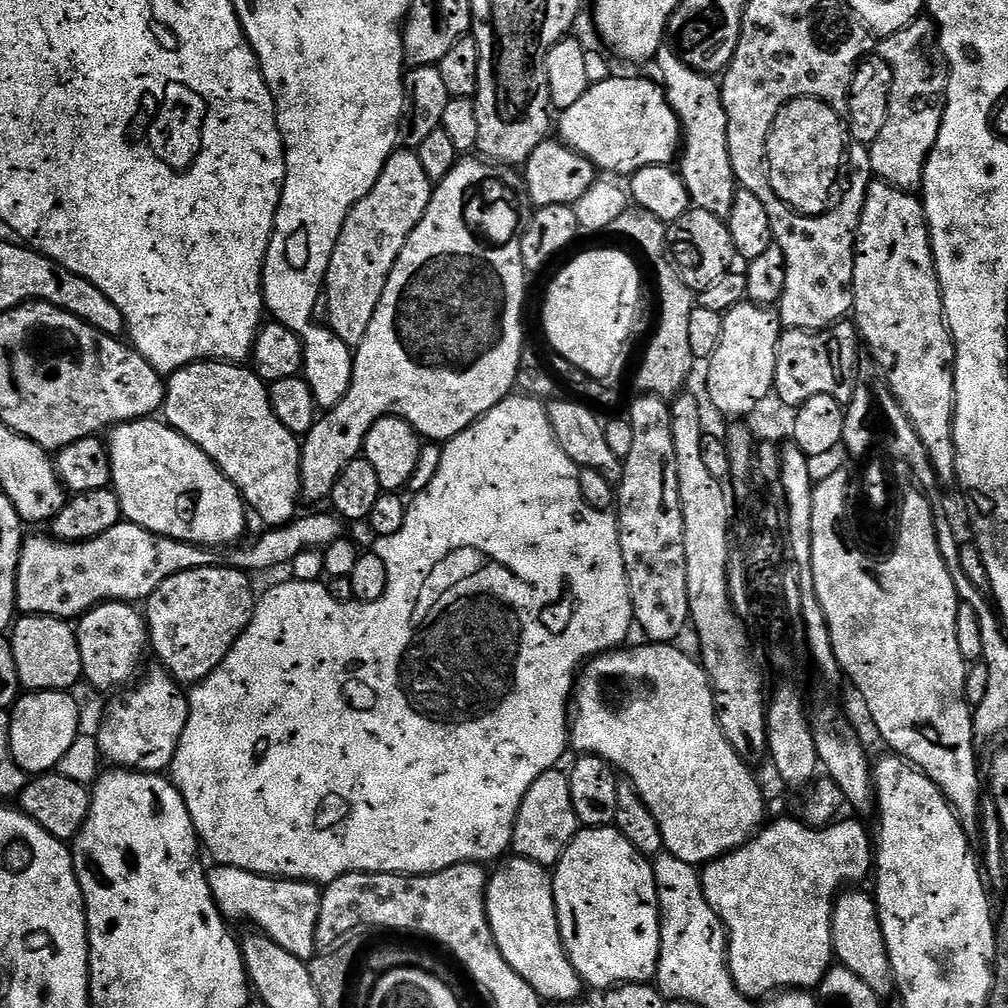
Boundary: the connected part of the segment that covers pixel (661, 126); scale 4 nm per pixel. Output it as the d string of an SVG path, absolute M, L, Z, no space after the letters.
M612 76L609 80L598 81L597 84L596 81L589 83L586 94L582 94L582 98L574 102L574 106L559 113L559 139L569 148L576 149L578 154L585 156L604 174L617 172L618 175L628 178L638 170L649 168L651 164L671 165L671 160L677 159L682 148L680 120L670 106L663 87L655 79L652 80L639 80L636 76Z

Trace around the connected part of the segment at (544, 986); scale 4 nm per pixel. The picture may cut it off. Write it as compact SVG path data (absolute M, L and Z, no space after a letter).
M515 854L501 859L498 867L500 869L496 873L493 871L488 877L488 921L498 942L498 950L502 950L502 958L506 958L506 962L510 962L510 966L514 966L514 970L518 970L518 974L522 974L522 978L530 982L530 986L534 986L541 1001L553 1000L556 1004L568 1004L571 1000L578 999L580 991L585 991L586 985L574 970L560 937L552 893L552 872L541 864Z

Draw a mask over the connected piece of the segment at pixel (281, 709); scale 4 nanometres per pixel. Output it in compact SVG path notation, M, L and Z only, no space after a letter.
M509 394L505 400L498 402L494 410L490 410L466 430L443 445L442 462L438 466L438 474L434 474L430 486L424 492L415 493L408 504L406 522L402 522L402 530L393 536L382 536L378 540L378 551L382 562L386 562L388 585L386 594L374 602L345 602L336 600L328 593L327 583L314 580L285 579L285 584L276 584L268 593L261 595L256 602L256 613L246 626L246 630L236 639L236 644L228 651L228 657L214 671L201 680L187 693L188 717L186 730L182 730L182 738L178 742L178 750L172 759L170 779L184 796L186 806L190 810L190 818L196 827L199 843L213 856L216 864L229 864L247 872L257 872L259 876L270 876L281 880L306 880L317 886L327 886L340 876L351 872L394 872L401 876L429 876L435 872L446 870L455 864L479 864L481 862L499 861L512 847L512 831L516 815L520 809L526 790L542 773L551 772L570 748L570 701L574 695L574 685L582 665L599 656L601 652L613 651L625 643L628 631L633 631L632 603L630 602L630 586L626 578L626 566L622 562L622 546L620 545L620 525L611 511L594 510L582 498L580 489L580 469L569 458L566 450L558 446L558 438L550 426L548 409L533 396Z

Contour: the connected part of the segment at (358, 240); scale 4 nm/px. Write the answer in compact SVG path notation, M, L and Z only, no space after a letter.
M397 150L384 163L378 182L348 211L346 222L338 234L338 242L334 246L334 254L330 258L330 266L324 275L324 291L326 304L328 300L327 327L351 349L356 349L366 338L366 326L370 326L370 318L374 318L374 310L378 310L378 302L382 302L382 290L386 290L386 282L390 278L390 270L394 270L394 262L398 262L398 254L402 254L402 246L410 238L410 234L422 222L426 210L432 201L434 182L426 178L426 170L422 170L422 162L412 150Z

